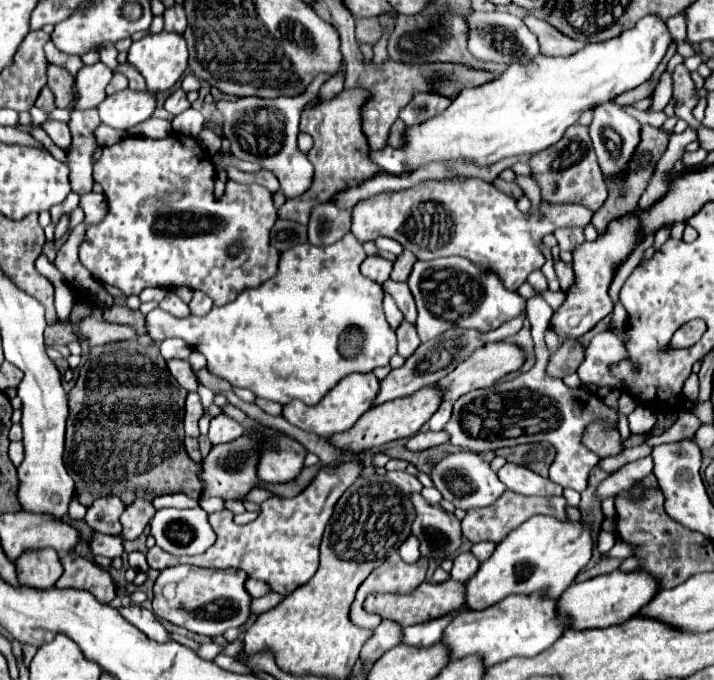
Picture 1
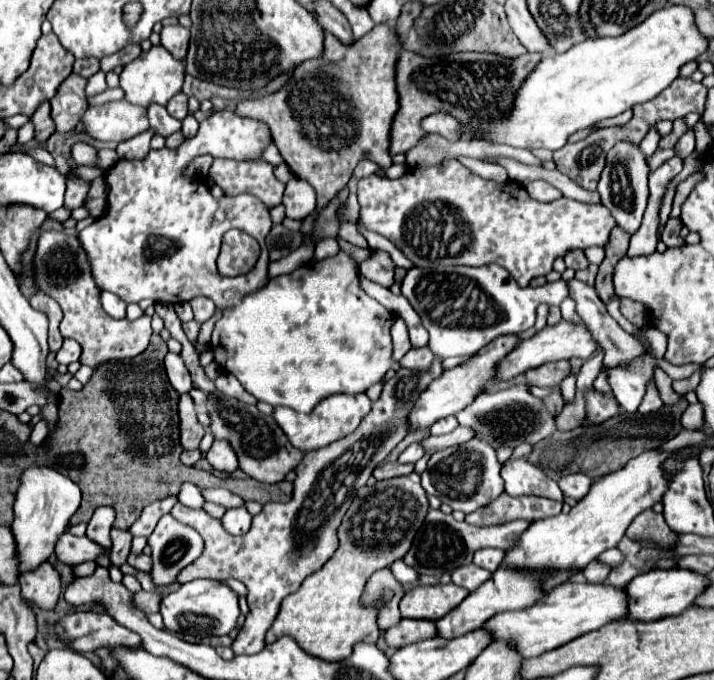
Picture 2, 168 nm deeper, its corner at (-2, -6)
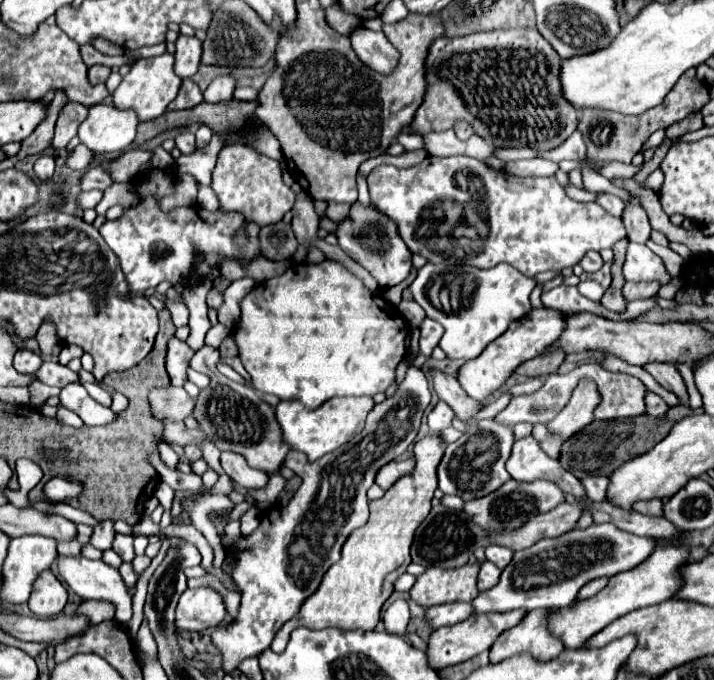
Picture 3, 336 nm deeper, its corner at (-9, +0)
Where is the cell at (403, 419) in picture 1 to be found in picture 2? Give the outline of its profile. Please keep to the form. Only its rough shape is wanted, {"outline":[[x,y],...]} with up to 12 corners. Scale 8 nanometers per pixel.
{"outline":[[501,335],[443,371],[417,399],[411,429],[473,403],[521,339]]}

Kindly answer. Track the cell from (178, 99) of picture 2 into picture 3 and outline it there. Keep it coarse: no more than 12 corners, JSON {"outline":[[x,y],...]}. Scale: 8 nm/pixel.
{"outline":[[184,79],[168,111],[190,109],[202,101],[192,79]]}

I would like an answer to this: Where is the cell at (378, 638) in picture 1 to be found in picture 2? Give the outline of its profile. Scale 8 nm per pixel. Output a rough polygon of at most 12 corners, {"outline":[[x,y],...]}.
{"outline":[[401,619],[387,629],[391,647],[405,647],[437,633],[435,621]]}

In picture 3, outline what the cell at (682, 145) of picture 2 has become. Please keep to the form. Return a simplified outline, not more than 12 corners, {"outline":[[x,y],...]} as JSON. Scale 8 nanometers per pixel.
{"outline":[[612,161],[599,173],[609,180],[632,178],[643,164],[634,166]]}

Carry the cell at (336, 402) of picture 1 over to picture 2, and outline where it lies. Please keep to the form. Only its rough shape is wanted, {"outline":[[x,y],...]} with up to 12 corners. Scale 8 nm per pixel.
{"outline":[[331,395],[311,413],[278,406],[275,421],[303,453],[353,433],[371,411],[361,395]]}

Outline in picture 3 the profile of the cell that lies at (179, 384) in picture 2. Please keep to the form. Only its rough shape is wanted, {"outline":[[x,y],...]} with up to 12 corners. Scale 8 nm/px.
{"outline":[[176,337],[168,341],[166,371],[182,387],[194,351]]}

